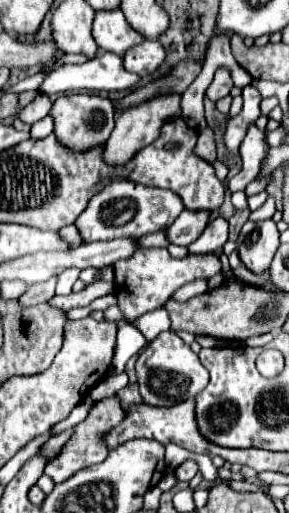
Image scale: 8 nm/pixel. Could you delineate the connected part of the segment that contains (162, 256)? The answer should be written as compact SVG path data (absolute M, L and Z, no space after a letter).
M141 248L135 256L127 260L119 260L113 264L115 270L115 294L119 298L119 308L127 320L135 320L149 310L161 308L171 294L191 282L191 280L209 280L221 272L221 260L217 254L201 254L201 256L185 256L175 260L169 256L165 248Z

